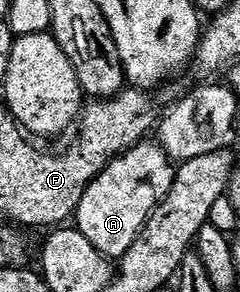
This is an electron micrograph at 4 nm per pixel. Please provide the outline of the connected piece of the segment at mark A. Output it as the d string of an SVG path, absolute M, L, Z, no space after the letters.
M151 140L140 142L132 150L114 158L85 188L85 196L81 196L81 204L73 215L74 225L104 258L123 258L152 212L169 192L175 171L176 167L164 154L161 145L154 141L151 143Z

